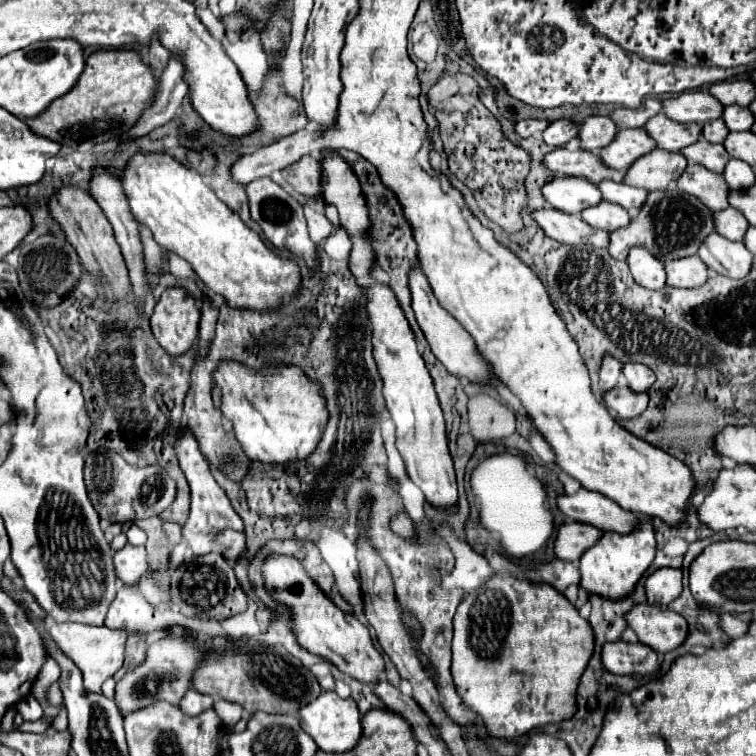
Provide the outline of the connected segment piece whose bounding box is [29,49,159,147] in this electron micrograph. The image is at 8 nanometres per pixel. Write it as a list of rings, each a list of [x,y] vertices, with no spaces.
[[[99,49],[87,57],[85,71],[77,87],[63,95],[37,119],[29,119],[29,127],[59,145],[79,145],[83,141],[103,143],[127,133],[147,111],[157,95],[159,79],[151,65],[141,61],[135,49]]]

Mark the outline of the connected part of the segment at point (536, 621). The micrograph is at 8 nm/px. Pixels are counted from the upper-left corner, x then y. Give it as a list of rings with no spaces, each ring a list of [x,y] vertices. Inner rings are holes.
[[[497,573],[477,593],[473,593],[461,601],[461,605],[453,617],[453,627],[455,627],[455,635],[453,635],[451,673],[453,673],[455,689],[457,689],[457,695],[461,697],[461,701],[465,703],[465,707],[469,707],[485,723],[489,737],[517,739],[521,735],[527,735],[535,727],[541,727],[547,723],[561,723],[561,721],[571,719],[577,713],[577,685],[579,685],[579,679],[585,673],[587,663],[593,655],[593,631],[591,631],[589,623],[585,619],[581,619],[577,609],[551,585],[545,583],[539,587],[531,587],[531,583],[527,579],[517,579],[515,575],[509,575],[509,573]]]

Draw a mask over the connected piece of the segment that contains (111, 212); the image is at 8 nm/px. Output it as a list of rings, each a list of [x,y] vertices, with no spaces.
[[[97,169],[95,177],[91,179],[91,195],[95,197],[95,201],[99,203],[99,207],[103,209],[105,217],[109,219],[109,223],[113,225],[113,231],[115,231],[115,239],[121,247],[121,253],[127,261],[127,269],[129,269],[129,277],[131,277],[131,283],[135,285],[135,295],[139,299],[143,299],[147,295],[147,289],[145,289],[145,273],[143,273],[143,255],[141,255],[141,241],[139,241],[139,231],[137,231],[137,221],[133,219],[131,211],[129,211],[129,205],[127,205],[127,199],[125,199],[125,191],[121,187],[121,181],[115,179],[111,173],[103,171],[103,169]]]

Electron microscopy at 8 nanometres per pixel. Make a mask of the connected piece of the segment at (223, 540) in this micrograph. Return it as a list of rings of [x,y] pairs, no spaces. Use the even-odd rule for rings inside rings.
[[[225,529],[225,531],[219,535],[217,545],[219,545],[221,553],[225,555],[225,559],[231,561],[231,563],[239,561],[239,557],[247,551],[245,533],[241,533],[241,531],[233,531],[233,529]]]

